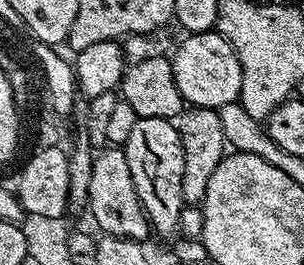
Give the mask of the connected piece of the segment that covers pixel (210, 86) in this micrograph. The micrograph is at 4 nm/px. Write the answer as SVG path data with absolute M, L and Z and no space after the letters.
M217 31L204 33L191 33L183 36L182 42L177 42L172 53L172 64L174 66L174 78L176 87L180 87L180 95L187 106L196 109L216 109L224 107L224 103L232 103L239 100L241 95L241 65L233 50L232 43Z

